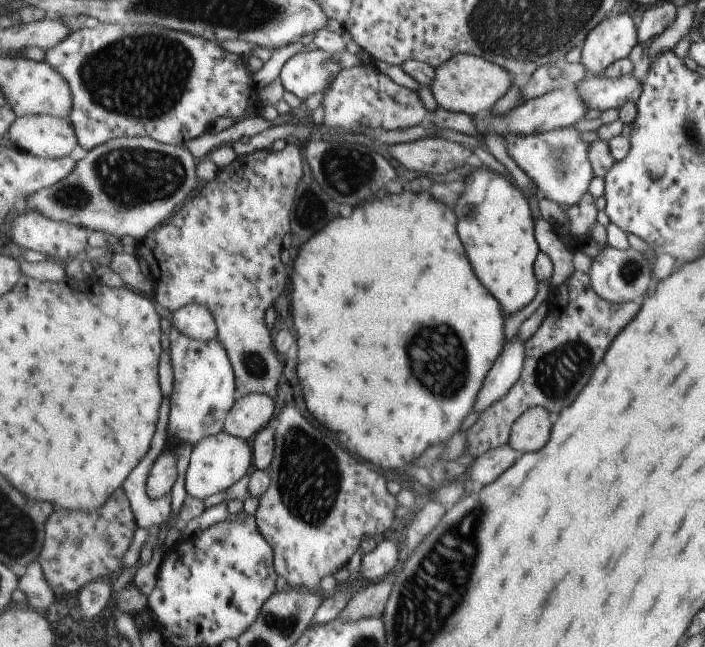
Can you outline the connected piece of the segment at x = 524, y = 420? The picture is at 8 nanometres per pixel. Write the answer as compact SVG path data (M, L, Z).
M544 406L530 408L515 421L509 443L522 453L537 452L549 444L551 428L553 422Z

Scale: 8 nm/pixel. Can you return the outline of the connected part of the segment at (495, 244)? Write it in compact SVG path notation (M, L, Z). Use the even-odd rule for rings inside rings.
M482 166L464 181L465 191L457 202L459 212L459 234L463 244L467 246L467 254L471 264L475 266L475 274L501 303L505 318L523 310L537 296L539 280L536 275L536 261L542 252L536 238L536 222L527 202L527 196L505 175L496 173L492 168Z

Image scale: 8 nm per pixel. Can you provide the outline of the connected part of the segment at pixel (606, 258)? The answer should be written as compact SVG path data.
M605 245L604 249L593 257L588 274L590 285L599 298L606 299L610 303L627 302L627 300L643 296L643 292L651 280L651 264L645 255L630 246L628 249L622 250Z

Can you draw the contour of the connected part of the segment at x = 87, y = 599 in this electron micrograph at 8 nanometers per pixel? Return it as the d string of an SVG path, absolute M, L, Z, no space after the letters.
M106 579L84 586L79 594L81 617L83 618L81 622L93 624L93 618L98 617L107 608L111 598L113 598L113 586Z

